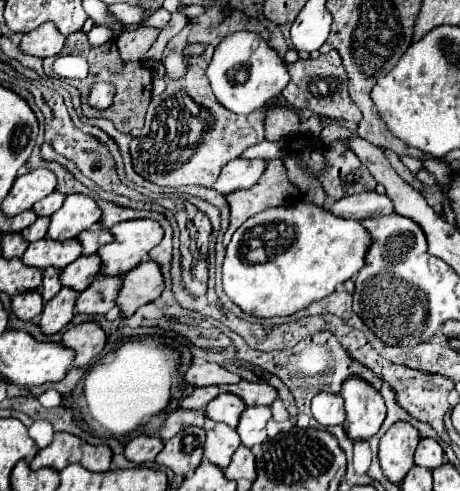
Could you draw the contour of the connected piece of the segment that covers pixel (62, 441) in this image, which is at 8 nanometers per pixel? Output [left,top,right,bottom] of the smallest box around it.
[32,432,112,472]

